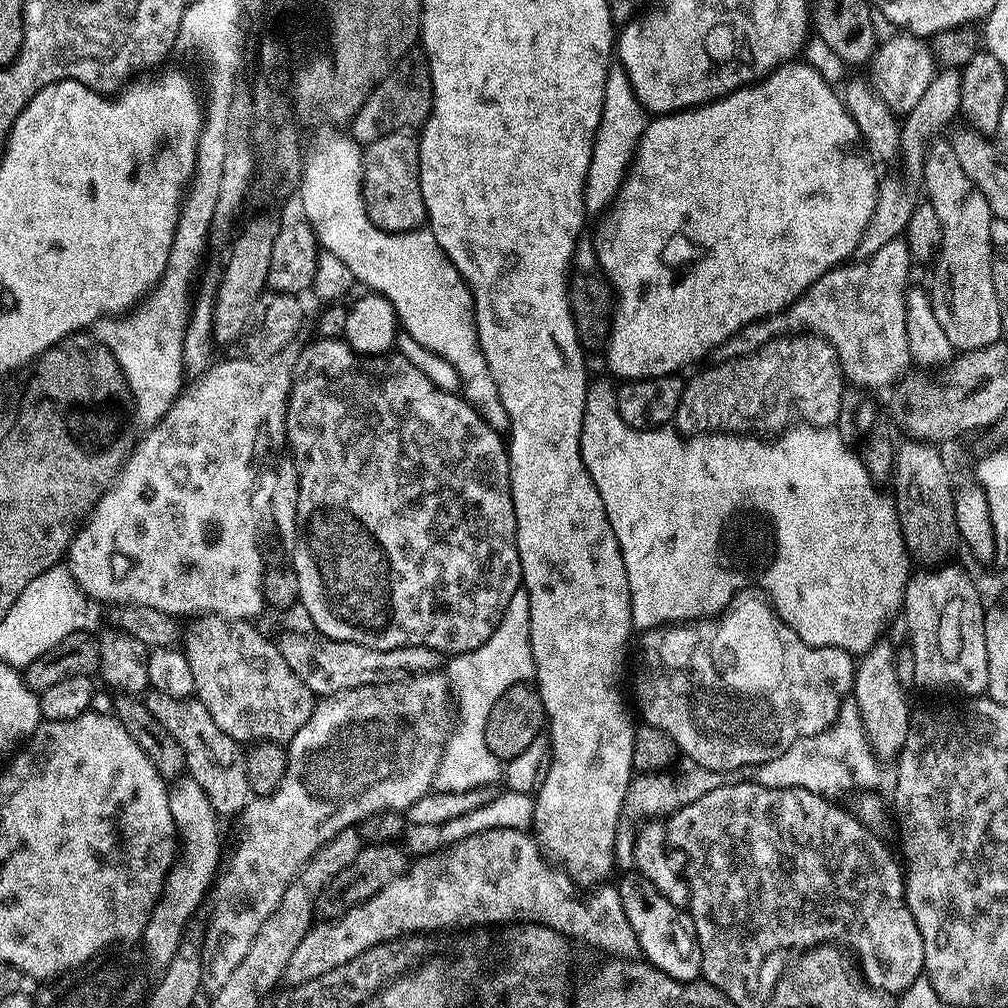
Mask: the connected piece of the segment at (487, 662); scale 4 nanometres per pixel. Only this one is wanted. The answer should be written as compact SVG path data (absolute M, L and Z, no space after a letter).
M521 590L510 598L510 606L502 614L494 634L469 652L457 652L447 661L446 675L448 677L448 687L452 689L454 701L454 712L458 719L455 721L452 733L448 735L448 741L442 754L442 762L436 771L436 782L434 785L437 792L469 792L475 788L487 789L488 784L498 781L502 776L502 761L495 756L486 746L486 718L490 718L490 710L494 710L494 702L510 690L510 686L515 684L526 684L535 681L536 667L534 666L534 654L530 646L530 598L528 593Z

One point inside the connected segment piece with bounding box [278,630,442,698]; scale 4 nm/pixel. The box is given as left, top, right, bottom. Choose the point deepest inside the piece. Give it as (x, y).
(326, 666)

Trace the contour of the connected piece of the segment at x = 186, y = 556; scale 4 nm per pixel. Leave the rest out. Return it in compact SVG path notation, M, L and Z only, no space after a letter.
M289 346L283 348L278 354L274 354L268 360L254 360L251 358L243 358L244 360L220 360L217 359L201 376L195 377L181 391L180 396L170 406L170 410L162 417L153 428L147 429L143 433L144 437L139 437L138 443L135 445L134 451L125 460L123 468L120 469L120 475L117 476L115 484L105 492L104 497L96 504L96 507L91 512L87 513L86 519L83 521L82 527L77 531L76 535L72 537L72 543L66 549L66 564L67 567L72 569L72 577L80 583L80 589L84 591L84 595L88 597L89 601L96 602L96 600L109 600L112 606L137 604L138 606L150 606L156 610L165 611L177 618L195 618L205 614L214 616L224 616L227 620L246 620L249 622L255 621L256 615L260 611L265 611L266 605L264 603L264 574L266 571L266 563L260 557L260 548L256 545L256 508L252 505L252 491L256 488L256 467L264 460L264 455L267 454L268 448L272 452L276 452L281 447L282 449L286 444L286 437L284 431L286 430L286 418L288 417L288 395L292 389L292 374L296 371L296 358L298 352L295 347Z

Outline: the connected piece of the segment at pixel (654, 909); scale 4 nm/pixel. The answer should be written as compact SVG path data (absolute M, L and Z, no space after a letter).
M628 870L623 875L620 882L618 881L622 907L634 928L634 934L637 935L643 959L662 970L662 974L675 980L687 982L701 979L702 954L691 915L685 909L674 906L666 898L662 898L654 882L647 880L642 873Z

